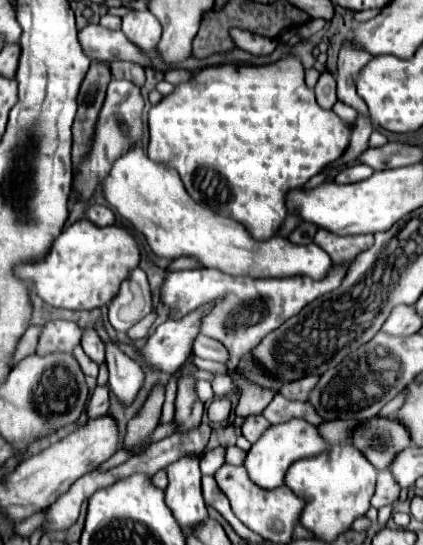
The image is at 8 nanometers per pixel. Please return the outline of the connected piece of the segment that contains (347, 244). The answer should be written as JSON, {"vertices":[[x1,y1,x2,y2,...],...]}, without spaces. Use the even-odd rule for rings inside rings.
{"vertices":[[318,230,314,236,314,242,328,252,328,256,334,262,352,262,360,252,368,250,374,244,372,234,360,234,360,236,334,236,332,232]]}

